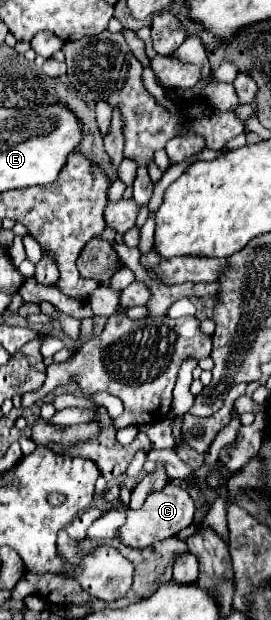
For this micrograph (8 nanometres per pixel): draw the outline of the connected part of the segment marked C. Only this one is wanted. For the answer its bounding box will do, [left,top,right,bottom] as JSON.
[120,483,196,549]

